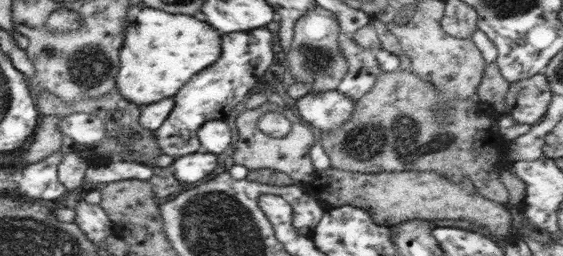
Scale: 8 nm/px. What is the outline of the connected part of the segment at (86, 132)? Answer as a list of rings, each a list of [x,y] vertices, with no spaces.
[[[73,112],[63,116],[56,128],[61,135],[70,137],[75,145],[97,143],[106,134],[101,118],[94,113]]]

